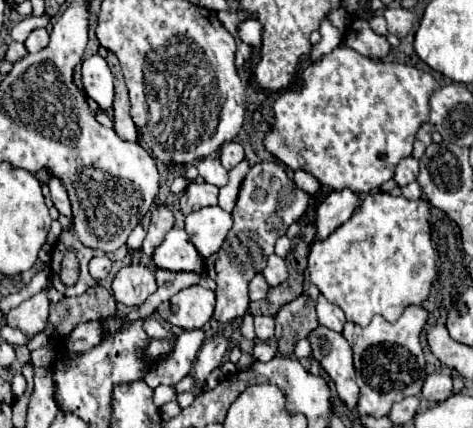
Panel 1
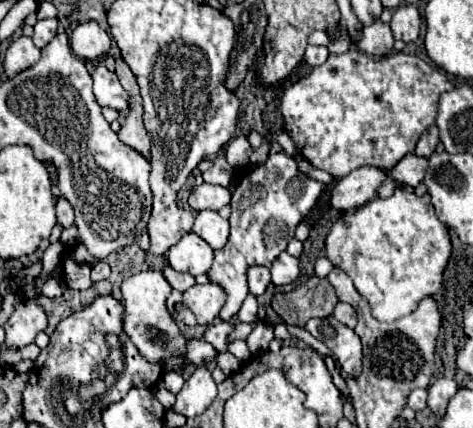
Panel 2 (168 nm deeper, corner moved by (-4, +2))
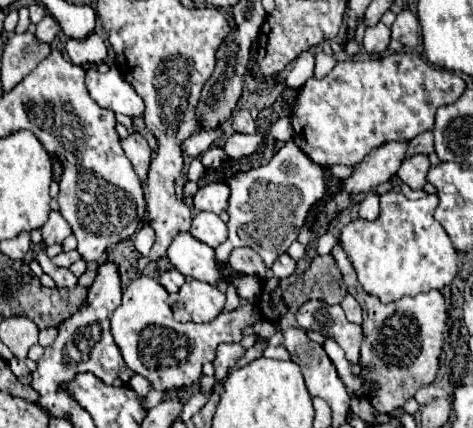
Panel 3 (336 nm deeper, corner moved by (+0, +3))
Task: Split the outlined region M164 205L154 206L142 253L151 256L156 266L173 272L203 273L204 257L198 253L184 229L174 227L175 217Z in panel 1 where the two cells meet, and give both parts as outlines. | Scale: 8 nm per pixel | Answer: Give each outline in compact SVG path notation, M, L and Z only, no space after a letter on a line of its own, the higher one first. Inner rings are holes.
M164 205L154 206L151 210L151 221L147 227L146 237L142 243L142 253L153 256L155 249L163 243L168 231L171 231L175 223L172 211Z
M172 227L151 256L156 266L173 272L203 273L204 257L198 253L184 229Z

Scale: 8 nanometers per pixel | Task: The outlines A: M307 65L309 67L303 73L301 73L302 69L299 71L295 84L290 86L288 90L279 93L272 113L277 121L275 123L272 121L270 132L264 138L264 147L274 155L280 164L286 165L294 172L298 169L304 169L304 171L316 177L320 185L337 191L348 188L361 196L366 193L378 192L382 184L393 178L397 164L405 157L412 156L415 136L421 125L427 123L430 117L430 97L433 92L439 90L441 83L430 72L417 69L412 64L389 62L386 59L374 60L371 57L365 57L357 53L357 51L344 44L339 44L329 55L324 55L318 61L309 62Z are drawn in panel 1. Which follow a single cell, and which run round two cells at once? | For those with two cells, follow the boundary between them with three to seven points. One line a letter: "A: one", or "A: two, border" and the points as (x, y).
A: one

